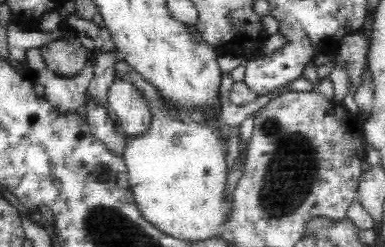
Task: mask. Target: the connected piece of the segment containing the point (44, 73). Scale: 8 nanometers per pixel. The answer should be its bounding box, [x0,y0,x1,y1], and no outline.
[26,48,95,113]

